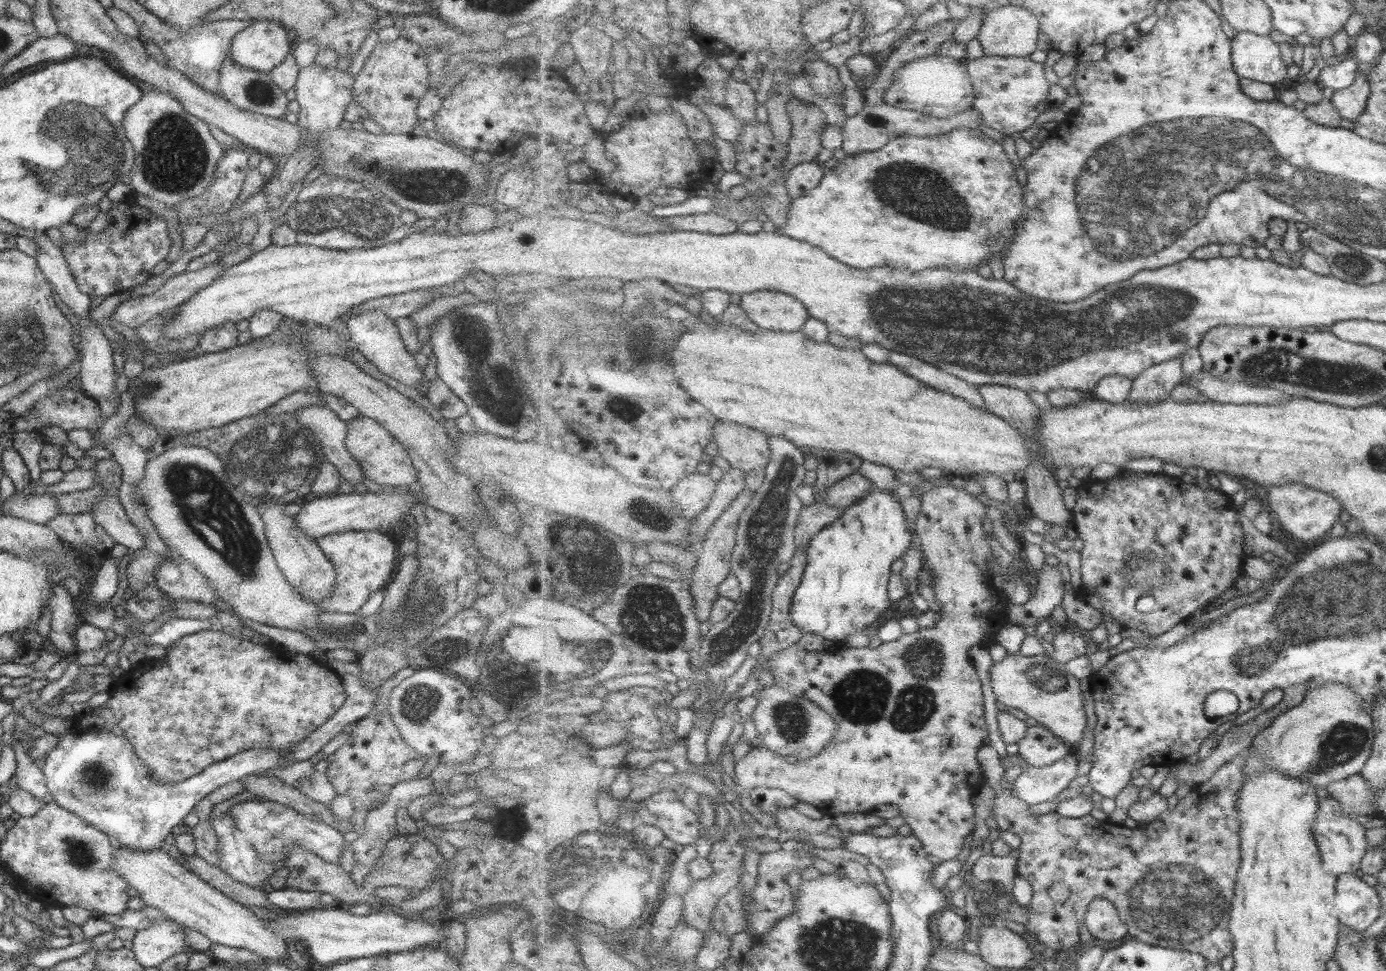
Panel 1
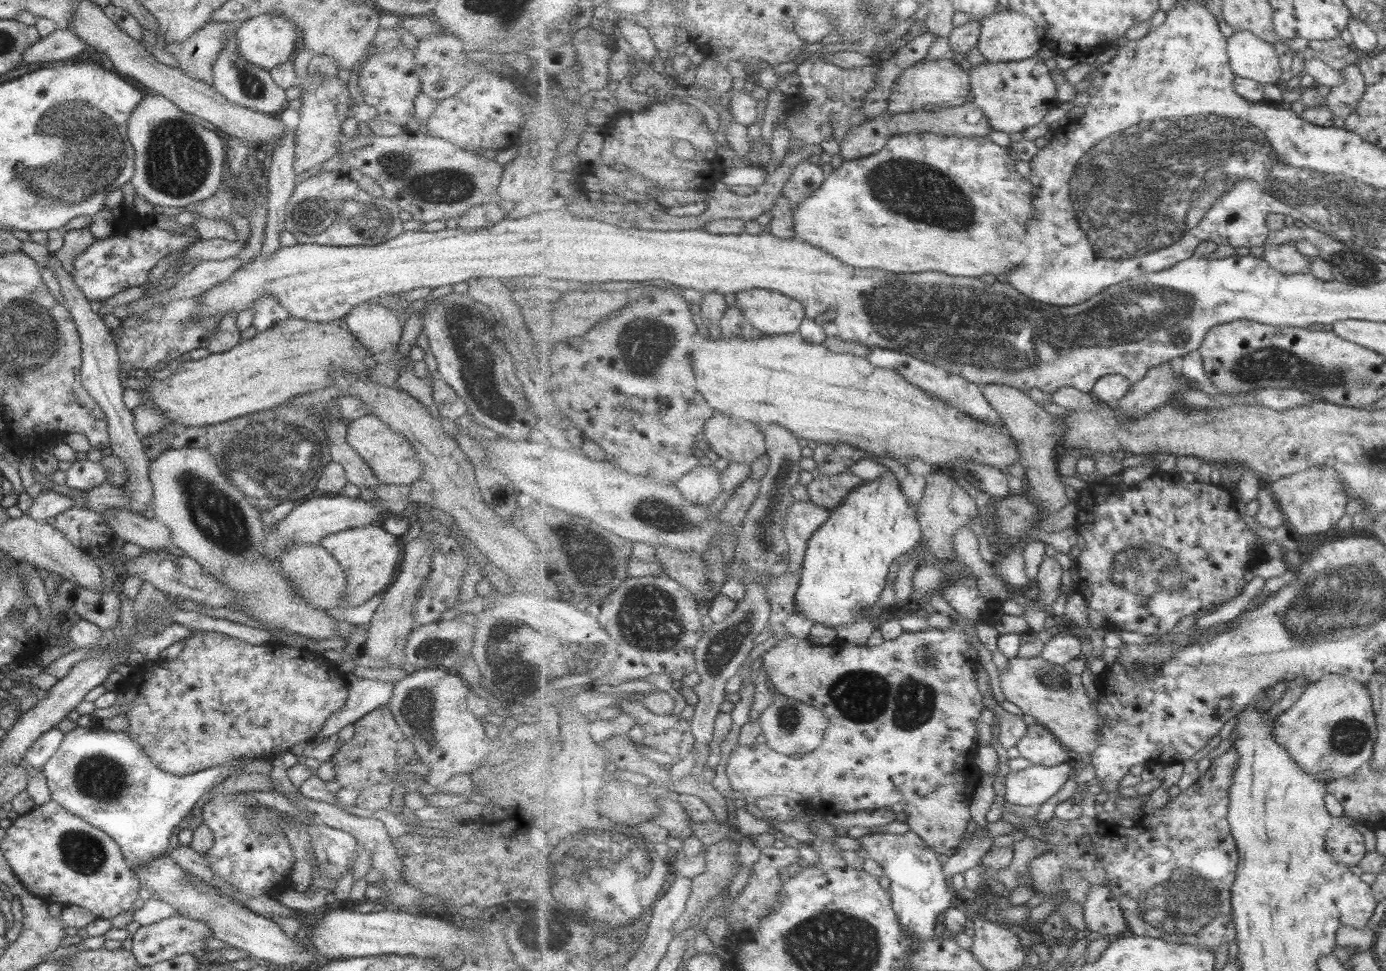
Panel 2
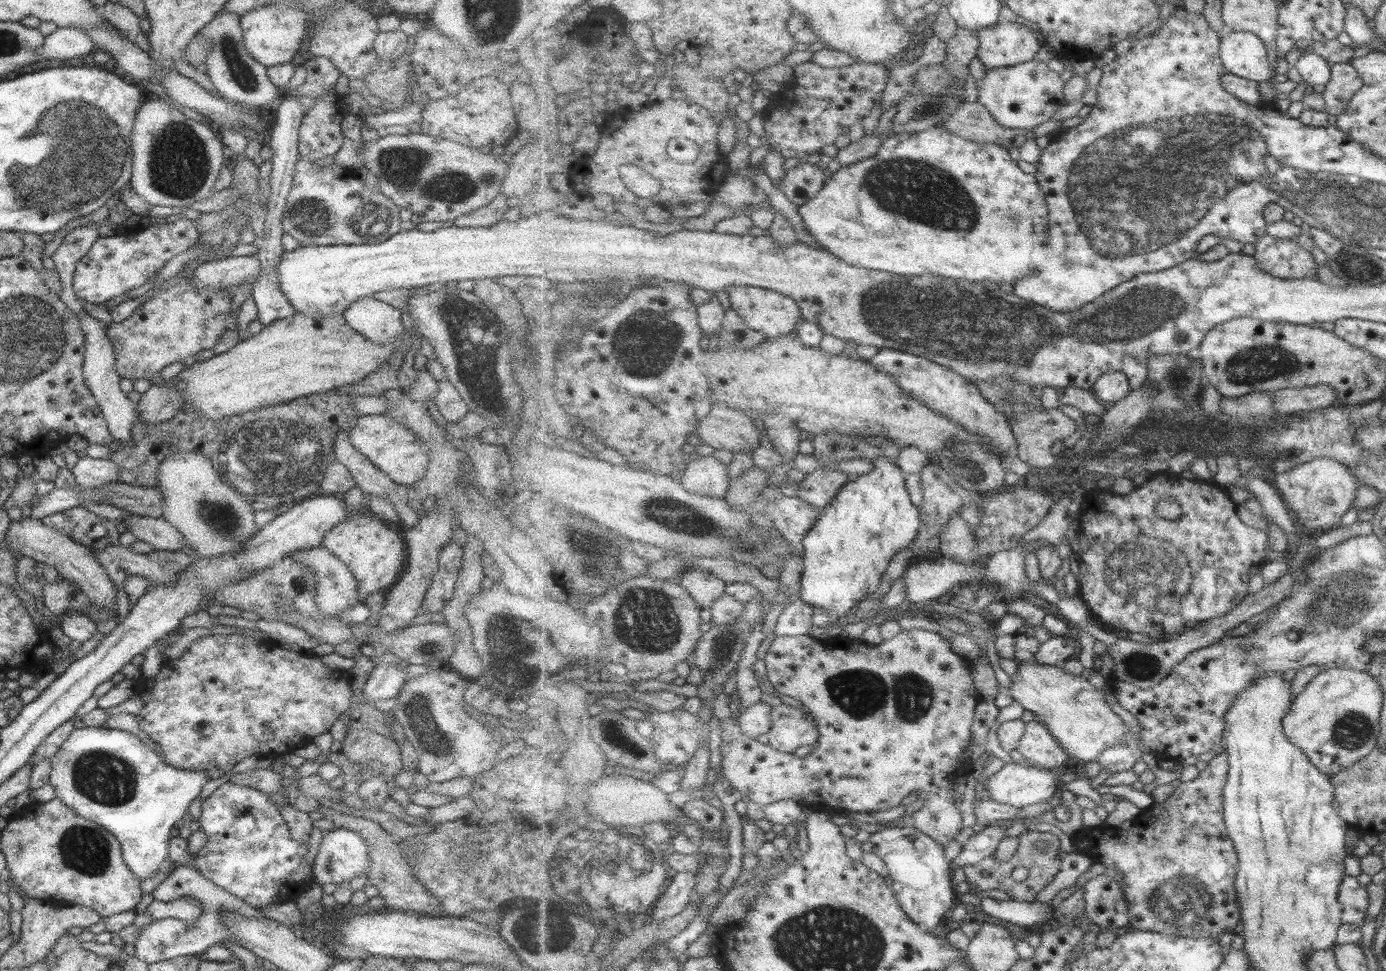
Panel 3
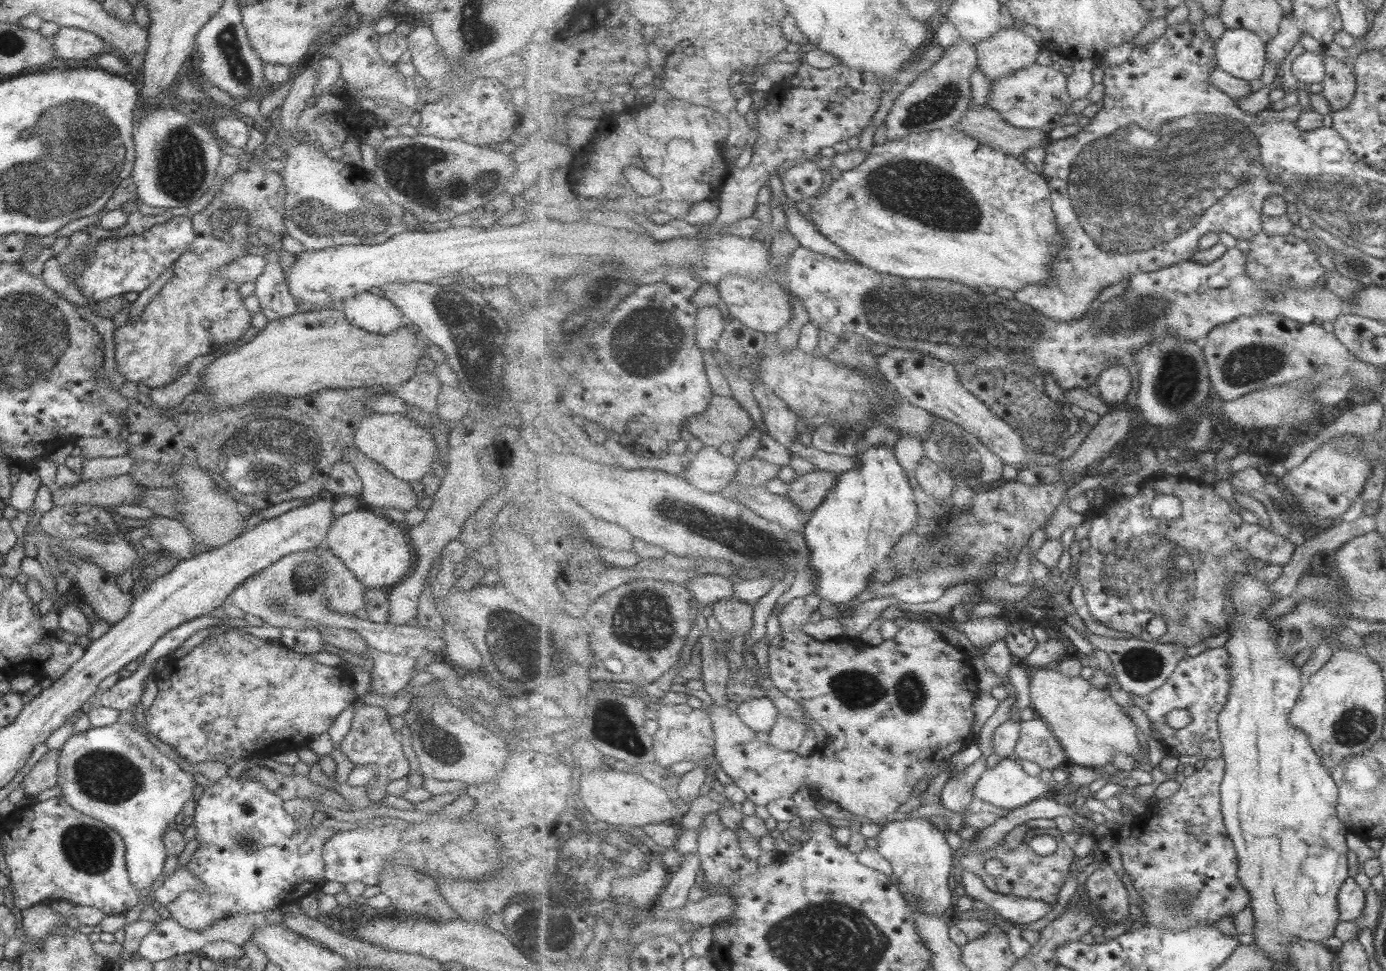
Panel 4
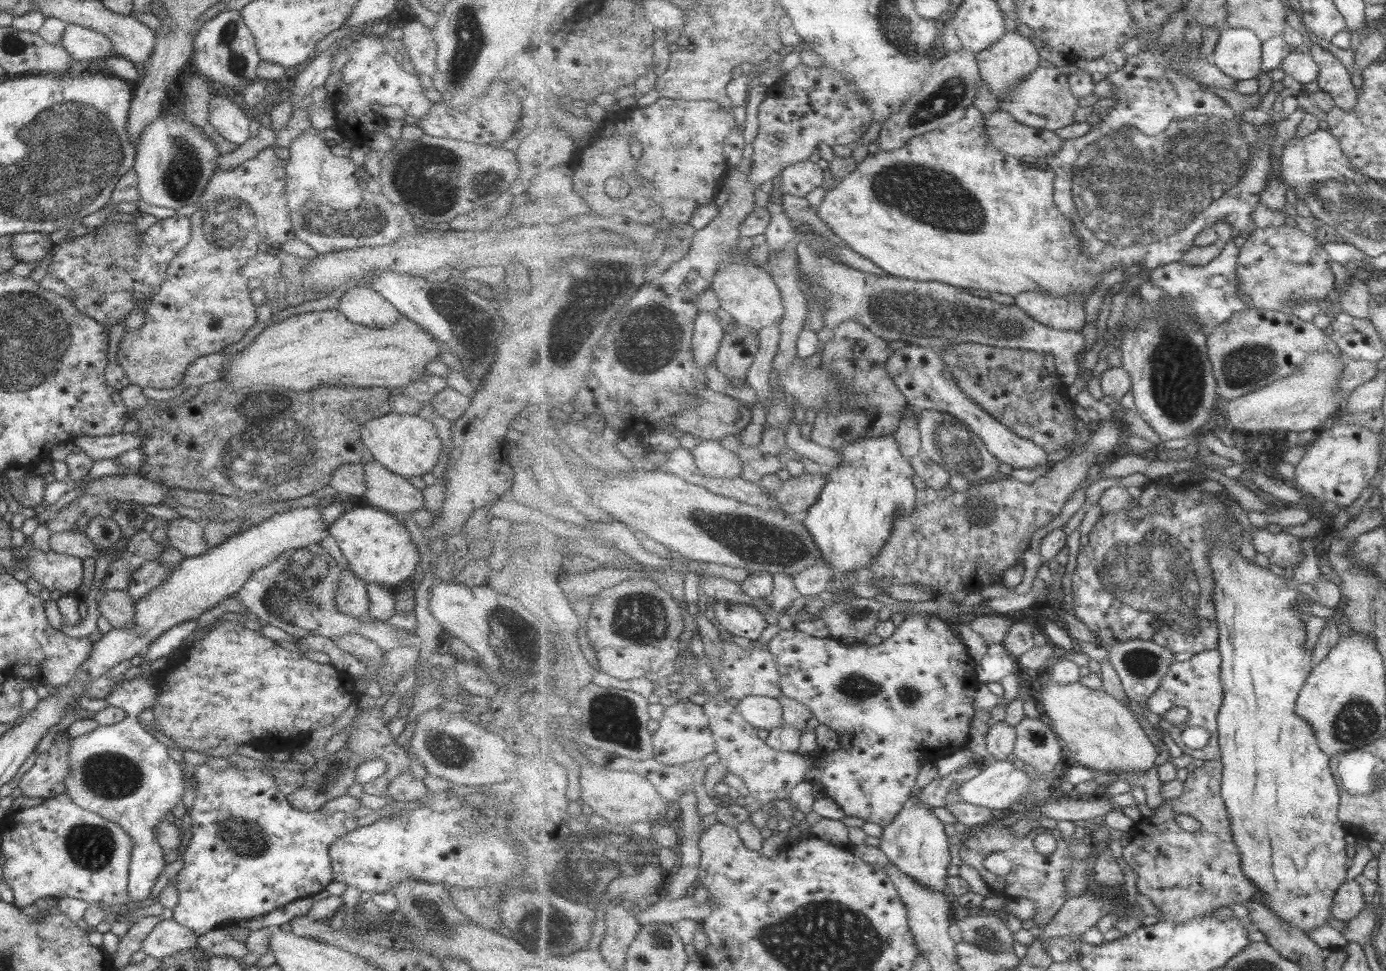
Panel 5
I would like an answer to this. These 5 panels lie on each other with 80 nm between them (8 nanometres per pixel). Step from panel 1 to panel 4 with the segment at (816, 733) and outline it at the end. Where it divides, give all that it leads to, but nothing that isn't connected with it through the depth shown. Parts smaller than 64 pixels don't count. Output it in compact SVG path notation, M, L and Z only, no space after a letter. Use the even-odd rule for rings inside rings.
M779 713L775 726L770 730L768 743L778 750L794 752L807 736L805 723Z

